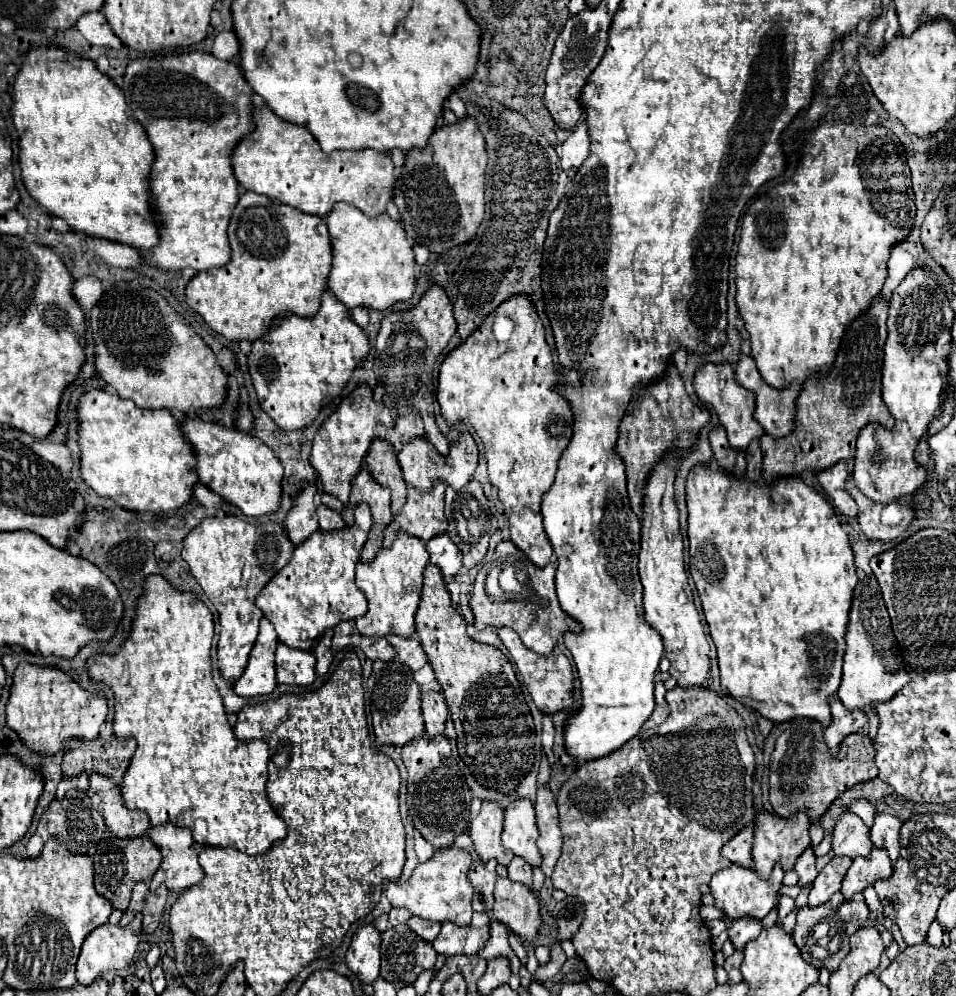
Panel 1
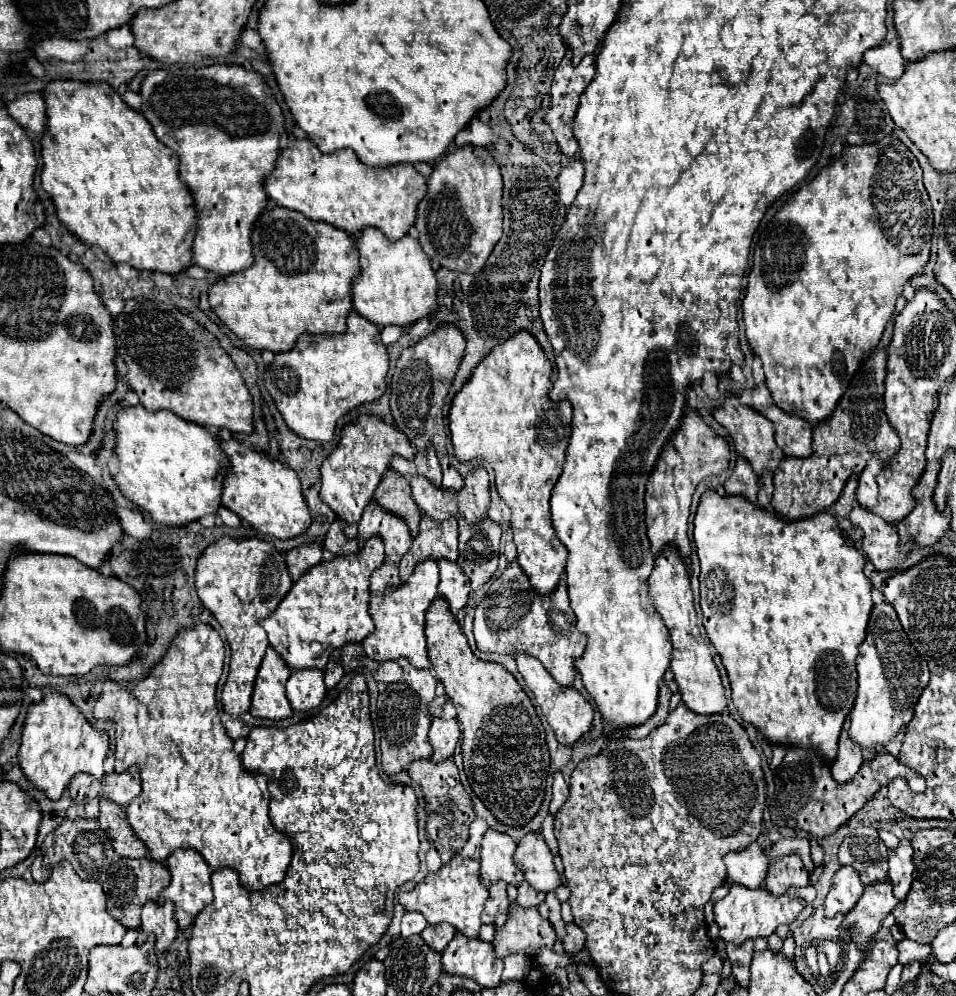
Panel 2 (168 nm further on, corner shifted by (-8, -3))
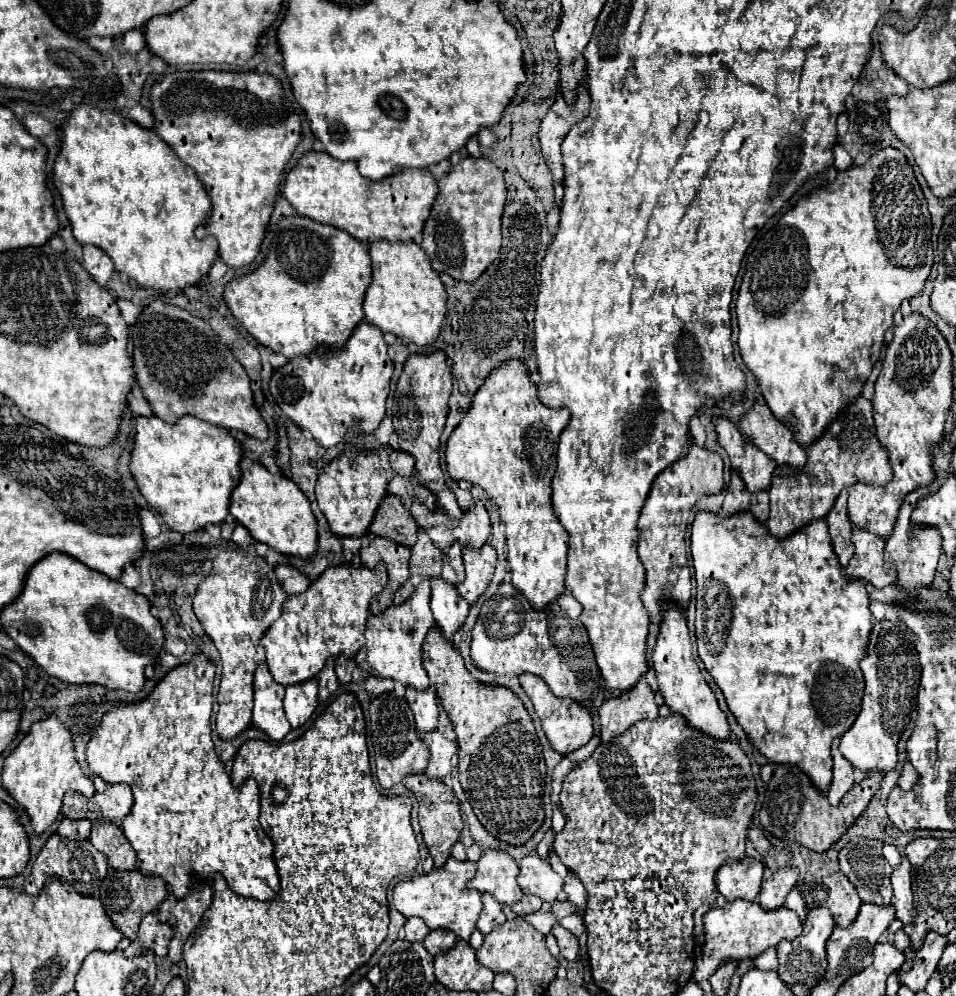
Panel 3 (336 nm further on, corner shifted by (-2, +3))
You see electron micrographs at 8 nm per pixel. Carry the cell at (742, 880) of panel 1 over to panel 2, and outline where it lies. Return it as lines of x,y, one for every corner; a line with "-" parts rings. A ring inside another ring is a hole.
732,885
730,893
722,899
716,901
714,905
714,921
720,927
720,939
726,943
742,945
744,941
754,941
758,937
770,937
778,925
794,923
800,911
811,904
816,898
816,889
812,885
806,887
788,889
780,897
772,897
766,889
746,889
742,885

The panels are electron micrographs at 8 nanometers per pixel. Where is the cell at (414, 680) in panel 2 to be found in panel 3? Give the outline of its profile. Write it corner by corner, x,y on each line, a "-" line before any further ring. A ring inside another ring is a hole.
406,687
406,699
414,711
414,721
420,737
424,737
426,731
436,729
438,725
438,701
436,693
432,689
418,691
414,687

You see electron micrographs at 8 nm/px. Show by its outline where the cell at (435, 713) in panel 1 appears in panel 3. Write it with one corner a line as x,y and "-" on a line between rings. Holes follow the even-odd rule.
428,731
424,735
424,743
430,749
430,761
426,767
426,775
430,777
440,777
444,779
452,771
452,755
458,751
456,743
444,737
440,731

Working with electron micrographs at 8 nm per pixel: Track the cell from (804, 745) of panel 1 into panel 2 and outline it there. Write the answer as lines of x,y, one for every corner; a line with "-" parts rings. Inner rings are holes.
790,747
786,751
784,761
778,765
774,771
774,799
770,803
770,817
772,823
778,827
792,827
792,829
802,829
818,839
832,835
836,829
840,829
852,815
856,815
866,801
874,797
882,787
886,787
894,777
904,777
910,785
910,791
922,793
926,789
926,781
918,777
912,769
906,765
900,765
898,759
894,759
890,753
882,751
878,753
872,761
864,763
858,771
858,775
844,785
838,785
832,779
832,773
828,765
820,759
820,755
814,749
800,749
800,747

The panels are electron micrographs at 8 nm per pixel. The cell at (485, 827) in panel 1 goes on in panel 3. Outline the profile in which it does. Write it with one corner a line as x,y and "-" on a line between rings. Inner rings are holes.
486,849
478,859
478,871
474,879
470,879
468,887
476,891
488,891
500,903
512,905
522,895
516,875
518,875
518,865
506,851

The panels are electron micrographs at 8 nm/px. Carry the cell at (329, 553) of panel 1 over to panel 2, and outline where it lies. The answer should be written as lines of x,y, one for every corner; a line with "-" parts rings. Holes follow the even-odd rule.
380,537
366,541
358,555
336,557
330,563
320,563
304,573
290,593
282,599
278,609
262,621
268,633
270,647
284,659
288,669
326,669
332,651
346,643
362,643
374,629
368,613
370,601
370,575
385,560
385,550

